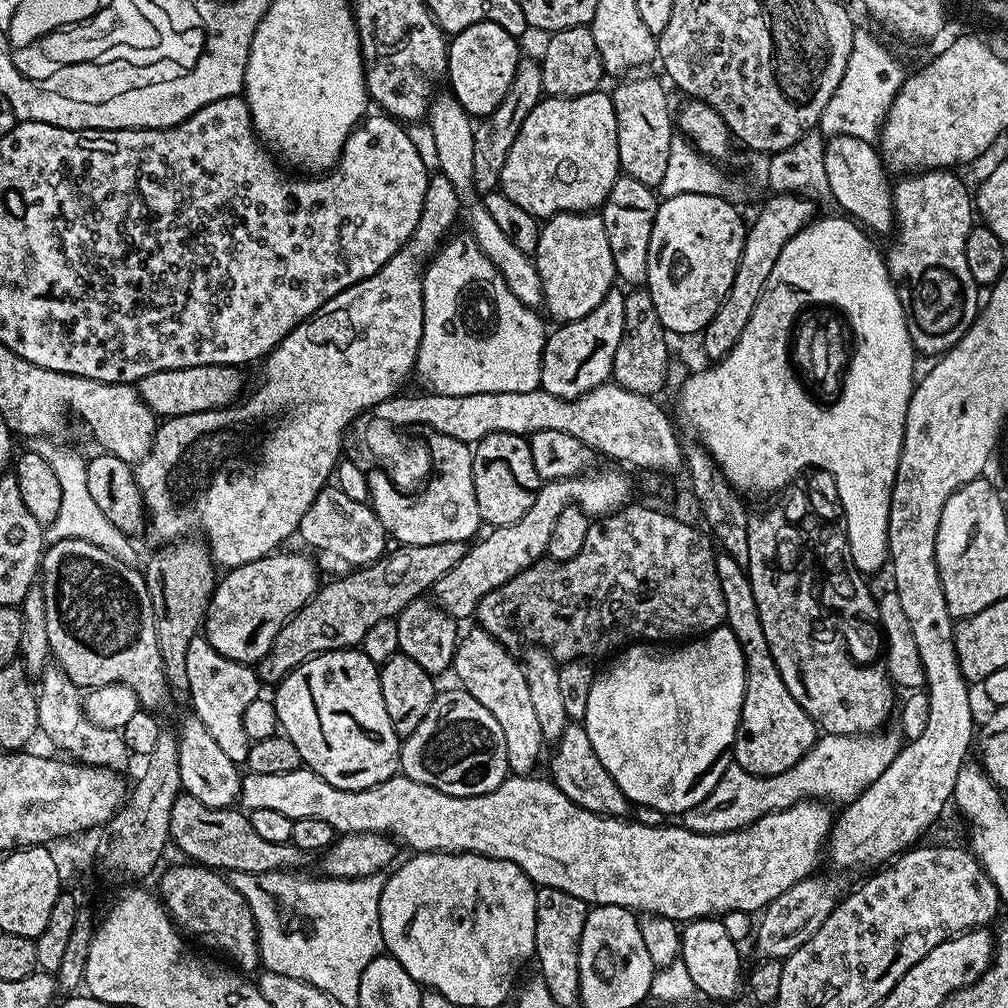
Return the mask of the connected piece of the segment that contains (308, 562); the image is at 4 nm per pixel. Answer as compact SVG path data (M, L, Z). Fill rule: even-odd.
M277 550L271 556L227 569L217 579L204 616L202 635L218 654L249 666L259 664L266 650L270 650L278 630L316 595L315 562L308 556L284 551Z

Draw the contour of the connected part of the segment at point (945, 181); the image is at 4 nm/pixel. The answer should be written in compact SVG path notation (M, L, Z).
M921 170L895 181L892 189L896 241L886 248L888 278L904 307L908 333L917 353L939 358L970 330L982 308L982 292L966 263L966 238L974 226L974 196L952 170Z

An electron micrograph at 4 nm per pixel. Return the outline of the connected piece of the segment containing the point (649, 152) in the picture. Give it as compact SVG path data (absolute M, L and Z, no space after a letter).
M634 74L623 79L615 91L611 93L612 105L615 108L615 121L618 124L618 154L621 171L638 179L643 185L658 188L662 177L666 174L667 163L670 160L670 146L674 139L674 116L670 114L668 96L660 81L652 76Z

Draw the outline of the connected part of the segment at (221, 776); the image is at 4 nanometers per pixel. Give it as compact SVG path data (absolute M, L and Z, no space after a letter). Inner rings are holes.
M188 714L181 722L176 745L180 787L187 795L198 798L198 802L211 808L231 808L239 801L241 769L234 762L230 762L230 757L214 743L214 738L210 738L206 726L202 726L195 714Z

